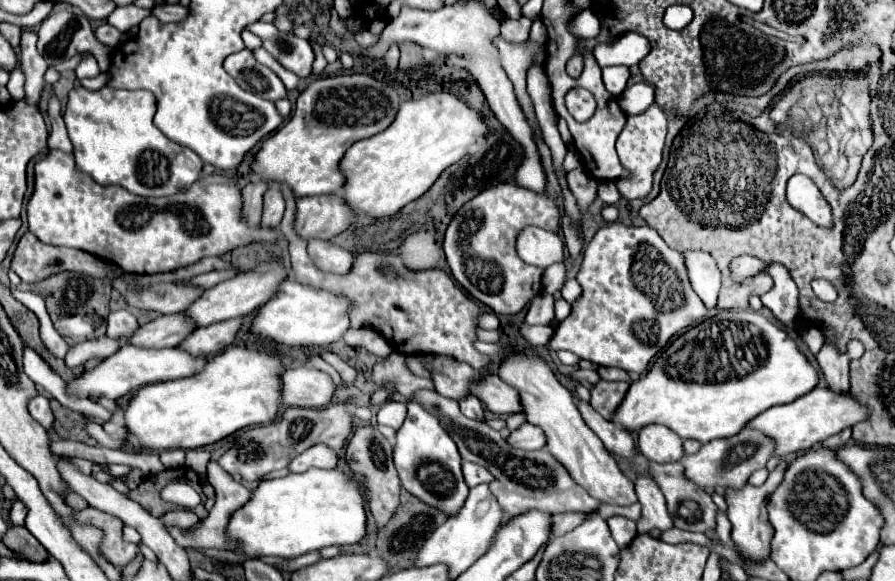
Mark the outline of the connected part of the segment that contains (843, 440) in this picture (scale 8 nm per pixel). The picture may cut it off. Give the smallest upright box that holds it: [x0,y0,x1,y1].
[821,430,851,450]

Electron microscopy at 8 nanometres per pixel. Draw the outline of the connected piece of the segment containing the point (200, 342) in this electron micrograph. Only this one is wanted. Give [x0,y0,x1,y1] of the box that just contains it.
[179,318,243,356]

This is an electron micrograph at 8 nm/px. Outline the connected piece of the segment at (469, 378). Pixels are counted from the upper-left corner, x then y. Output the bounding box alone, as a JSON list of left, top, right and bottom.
[421,356,477,400]

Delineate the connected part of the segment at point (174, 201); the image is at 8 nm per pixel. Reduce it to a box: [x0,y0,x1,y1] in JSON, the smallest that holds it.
[27,150,277,274]

